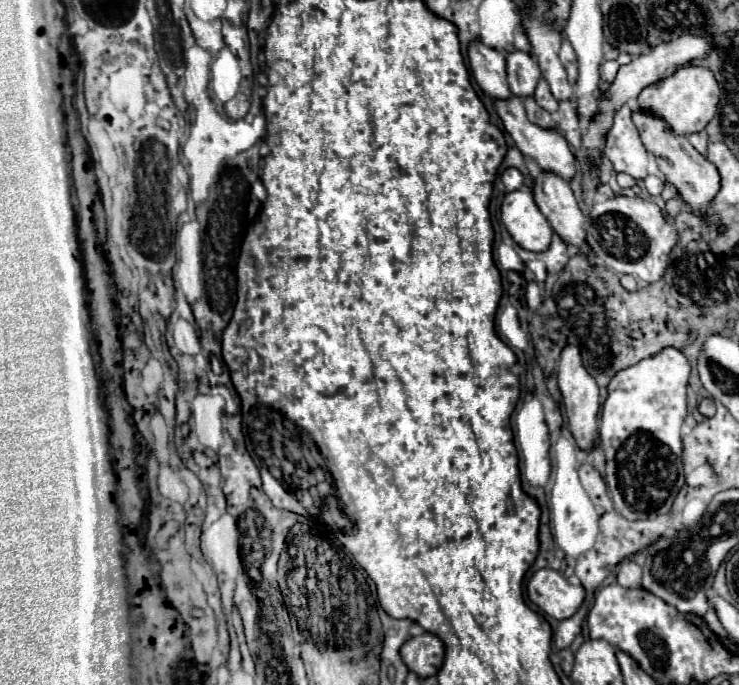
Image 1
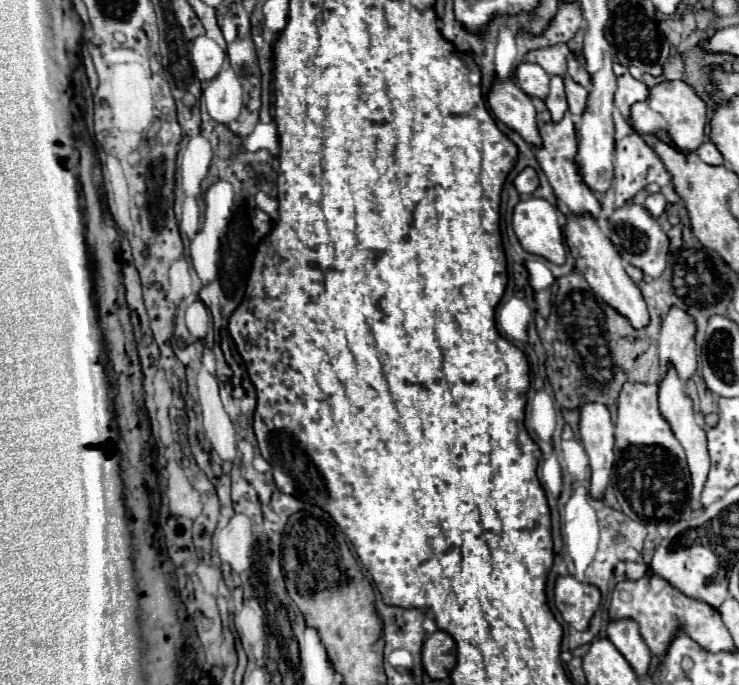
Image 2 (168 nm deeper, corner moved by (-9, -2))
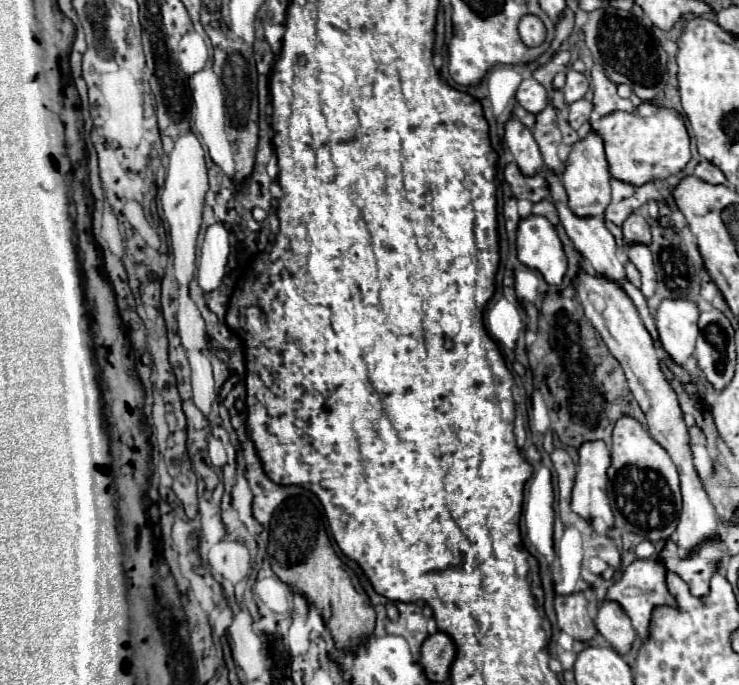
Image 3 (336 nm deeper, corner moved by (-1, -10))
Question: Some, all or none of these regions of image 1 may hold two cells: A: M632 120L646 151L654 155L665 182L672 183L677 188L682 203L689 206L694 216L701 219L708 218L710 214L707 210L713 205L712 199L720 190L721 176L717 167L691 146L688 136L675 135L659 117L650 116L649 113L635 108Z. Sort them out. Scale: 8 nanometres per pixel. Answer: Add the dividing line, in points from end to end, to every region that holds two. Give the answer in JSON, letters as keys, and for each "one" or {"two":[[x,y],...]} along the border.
{"A":"one"}

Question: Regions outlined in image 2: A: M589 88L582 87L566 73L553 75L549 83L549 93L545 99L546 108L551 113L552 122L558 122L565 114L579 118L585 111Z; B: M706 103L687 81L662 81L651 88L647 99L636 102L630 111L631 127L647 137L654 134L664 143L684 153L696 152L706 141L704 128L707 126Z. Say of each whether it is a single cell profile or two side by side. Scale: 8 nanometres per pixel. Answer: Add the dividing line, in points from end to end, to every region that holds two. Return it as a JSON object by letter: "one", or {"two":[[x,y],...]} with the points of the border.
{"A":{"two":[[563,76],[564,95],[569,112]]},"B":"one"}

